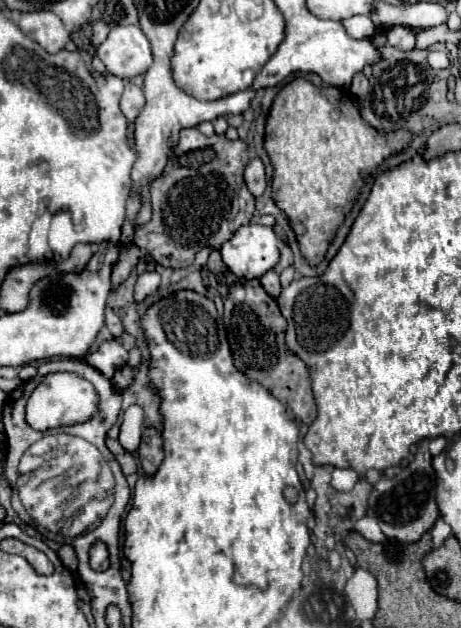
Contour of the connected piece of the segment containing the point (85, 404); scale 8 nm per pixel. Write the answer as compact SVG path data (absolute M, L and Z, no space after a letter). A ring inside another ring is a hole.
M53 372L47 374L41 384L33 390L27 400L27 422L35 430L51 430L59 426L73 426L91 420L99 412L99 394L93 384L75 372Z

